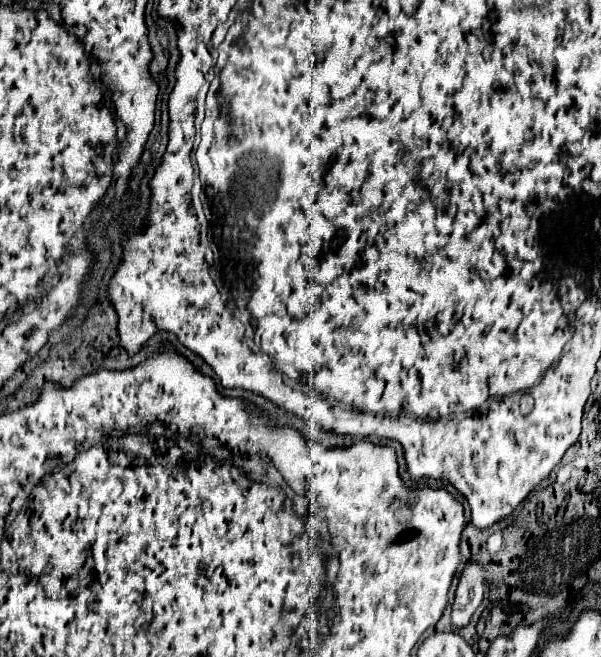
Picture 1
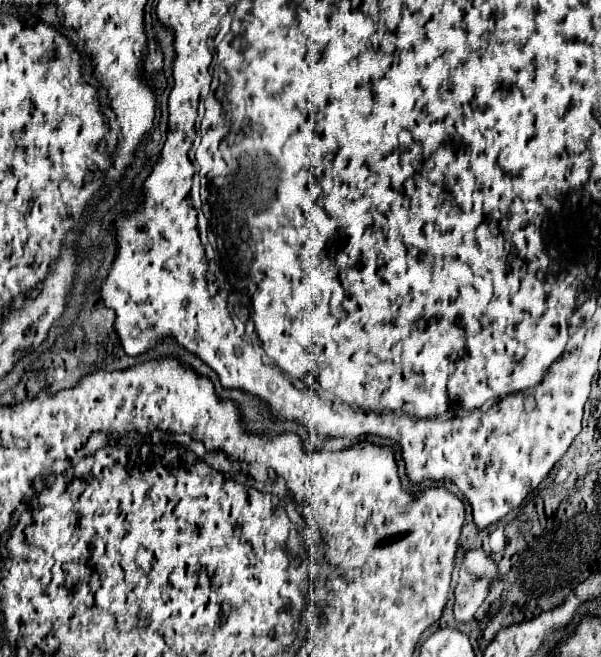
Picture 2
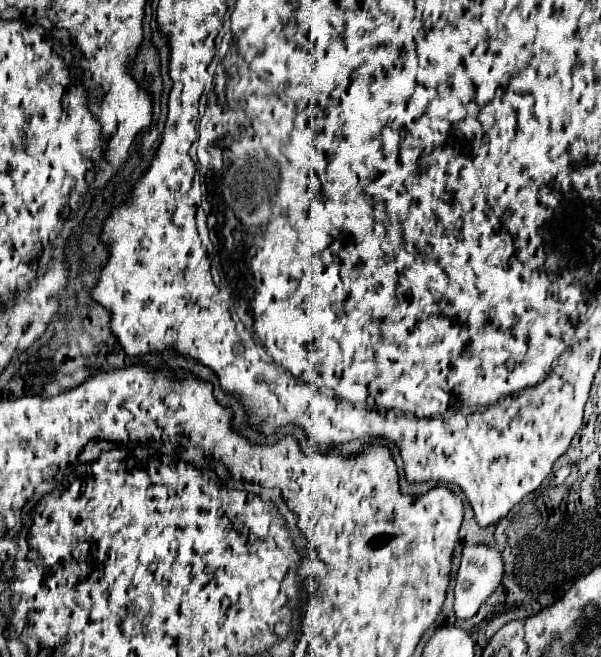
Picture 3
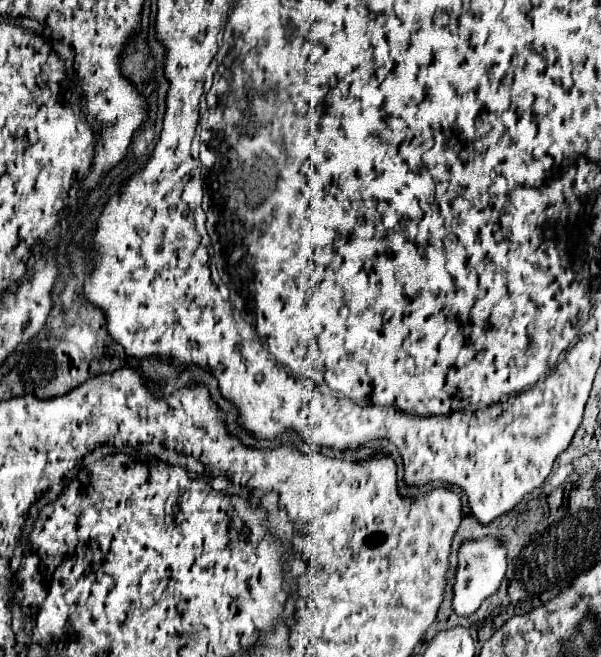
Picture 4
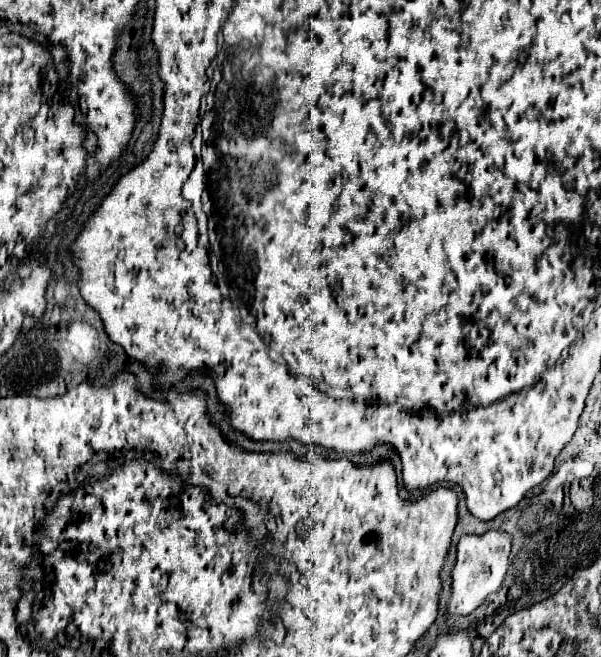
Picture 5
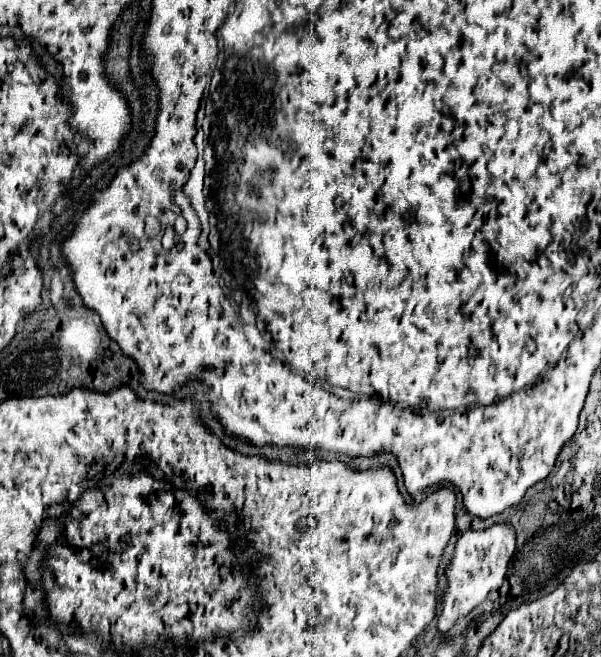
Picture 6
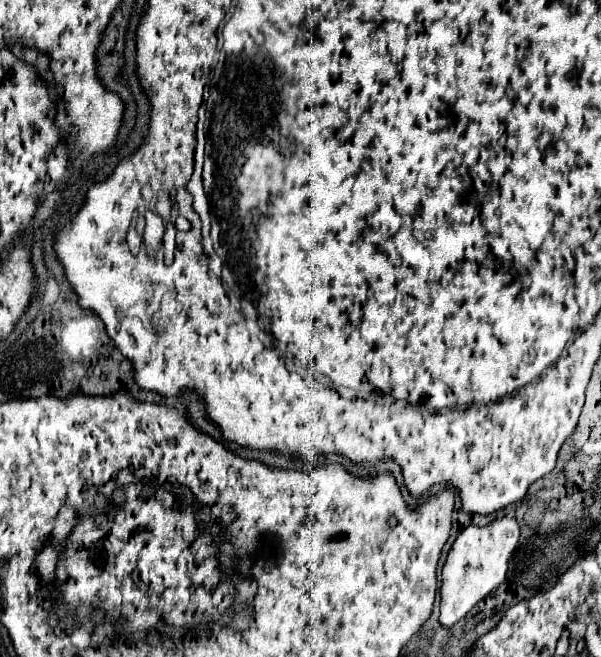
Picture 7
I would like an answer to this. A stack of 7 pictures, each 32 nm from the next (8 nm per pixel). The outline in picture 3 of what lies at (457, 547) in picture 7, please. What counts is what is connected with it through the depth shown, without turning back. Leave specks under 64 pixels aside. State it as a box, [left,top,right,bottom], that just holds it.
[454,544,502,620]

